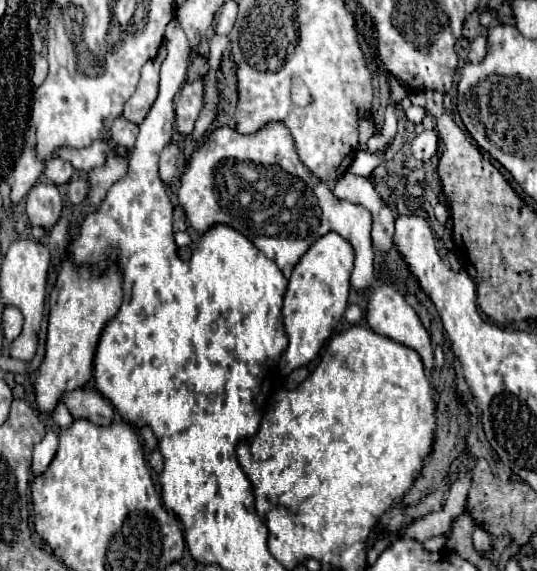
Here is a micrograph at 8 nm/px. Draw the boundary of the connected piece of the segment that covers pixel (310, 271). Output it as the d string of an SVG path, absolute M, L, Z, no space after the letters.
M326 233L320 237L298 261L292 271L290 285L284 297L282 317L288 335L288 347L280 360L281 374L286 377L294 369L308 365L334 333L336 323L342 319L348 305L350 273L352 273L354 251L346 239L338 233Z

